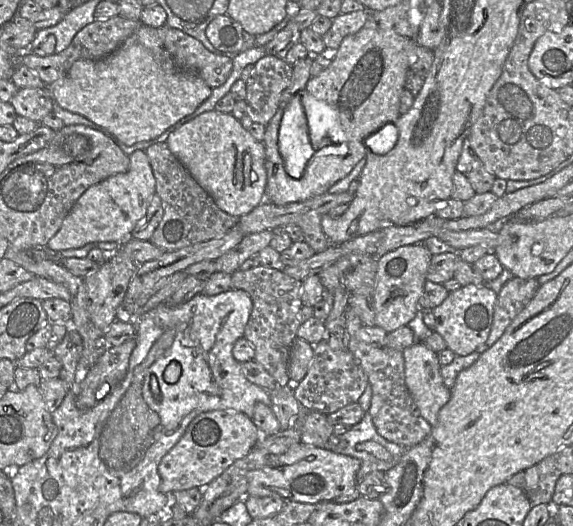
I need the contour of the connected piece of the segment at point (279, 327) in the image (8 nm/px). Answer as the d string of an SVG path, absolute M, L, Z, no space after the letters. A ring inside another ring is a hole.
M264 266L237 270L231 275L231 288L245 291L252 301L252 310L244 330L244 337L255 349L254 360L276 380L278 386L293 385L289 377L289 359L293 342L300 326L298 312L301 282L283 271Z

